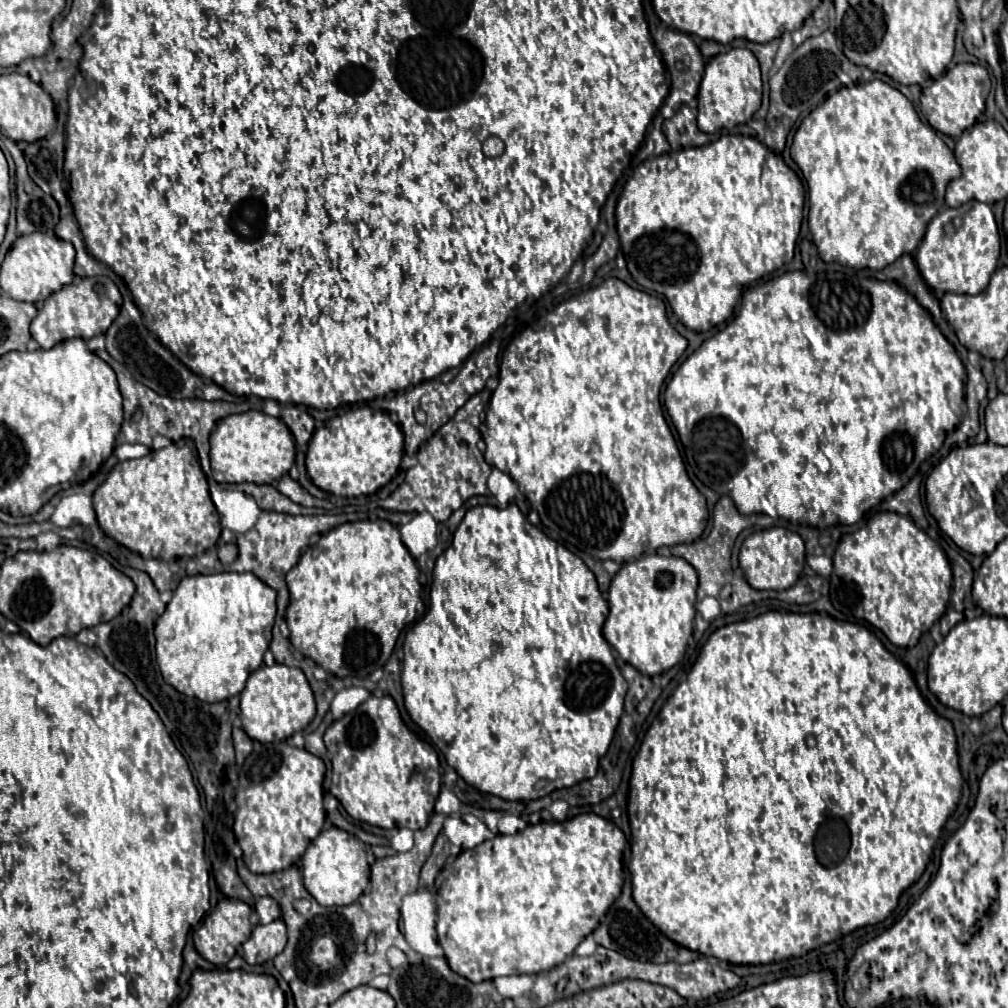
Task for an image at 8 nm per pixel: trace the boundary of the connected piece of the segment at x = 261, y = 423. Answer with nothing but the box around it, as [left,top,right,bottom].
[211,411,295,483]

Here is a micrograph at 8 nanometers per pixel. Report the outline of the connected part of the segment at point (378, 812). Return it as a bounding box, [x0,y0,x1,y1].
[325,695,441,831]

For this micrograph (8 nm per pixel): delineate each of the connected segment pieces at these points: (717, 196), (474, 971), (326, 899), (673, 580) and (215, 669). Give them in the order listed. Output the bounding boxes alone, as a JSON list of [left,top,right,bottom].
[[617,135,805,331],[435,813,625,983],[303,827,369,907],[603,557,697,675],[155,573,277,703]]

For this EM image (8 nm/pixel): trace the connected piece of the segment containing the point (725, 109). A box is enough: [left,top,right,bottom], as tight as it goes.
[697,49,761,133]

